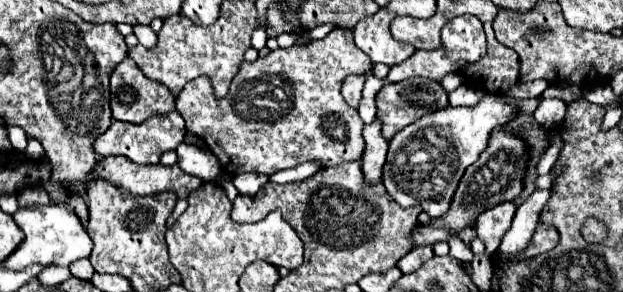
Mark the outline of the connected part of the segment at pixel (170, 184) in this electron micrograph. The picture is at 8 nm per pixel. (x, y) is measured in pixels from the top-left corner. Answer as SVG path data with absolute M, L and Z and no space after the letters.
M102 157L96 163L96 167L90 171L88 183L96 181L96 179L104 179L104 181L108 181L114 187L126 189L134 197L146 197L146 195L154 195L154 193L162 193L162 191L172 191L172 193L176 193L178 199L184 199L194 189L198 189L202 185L202 181L198 181L196 177L184 173L178 165L172 165L172 167L162 165L162 163L138 165L138 163L132 163L128 157Z

